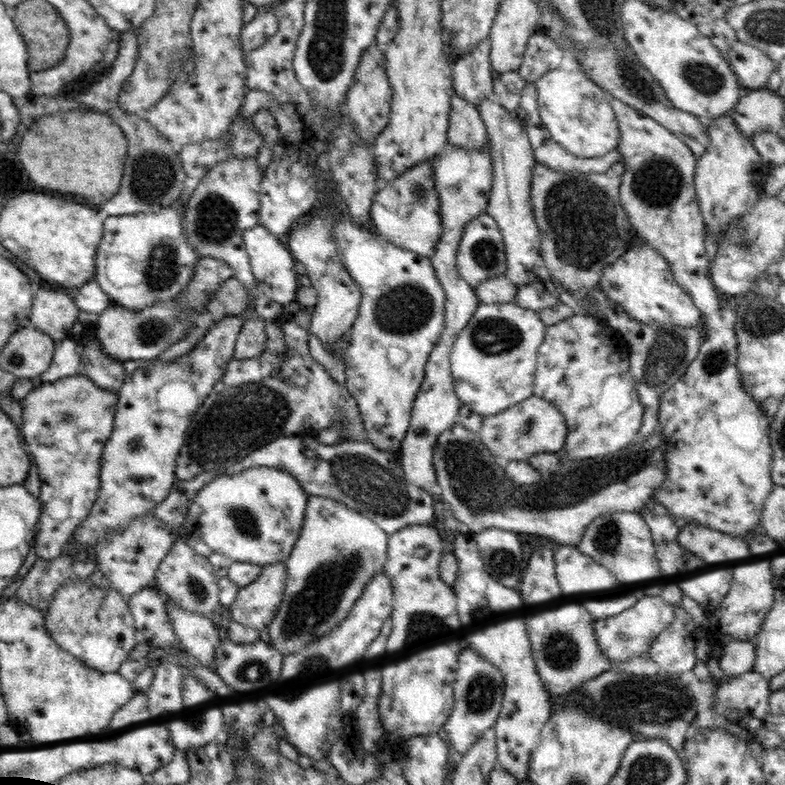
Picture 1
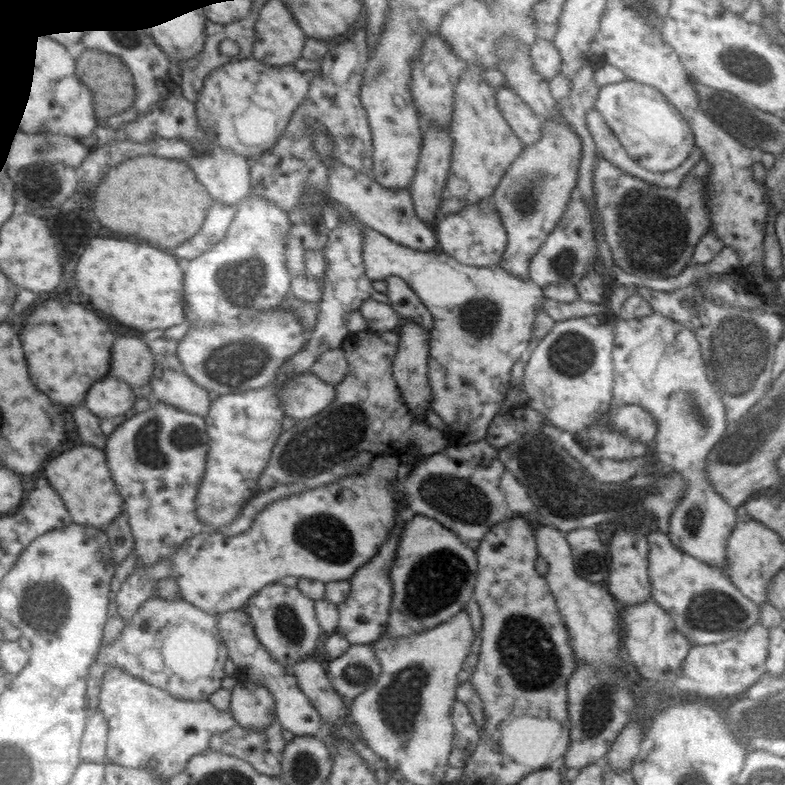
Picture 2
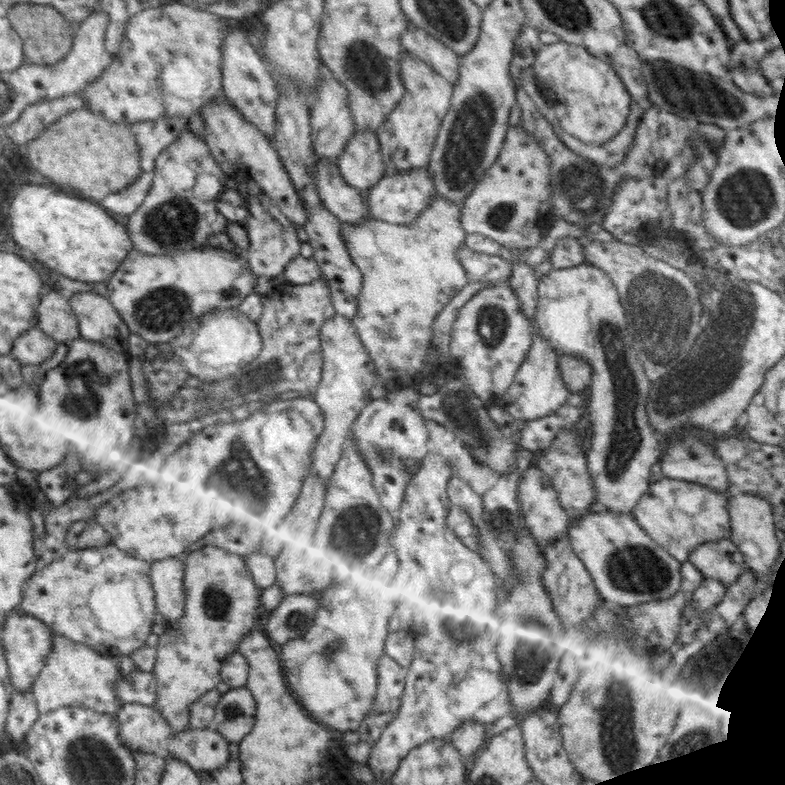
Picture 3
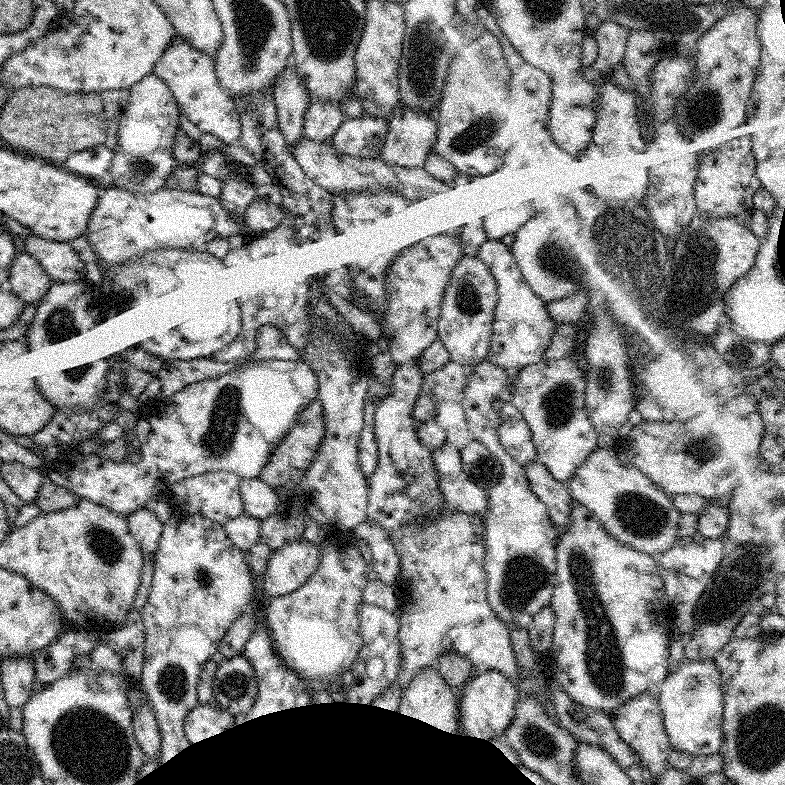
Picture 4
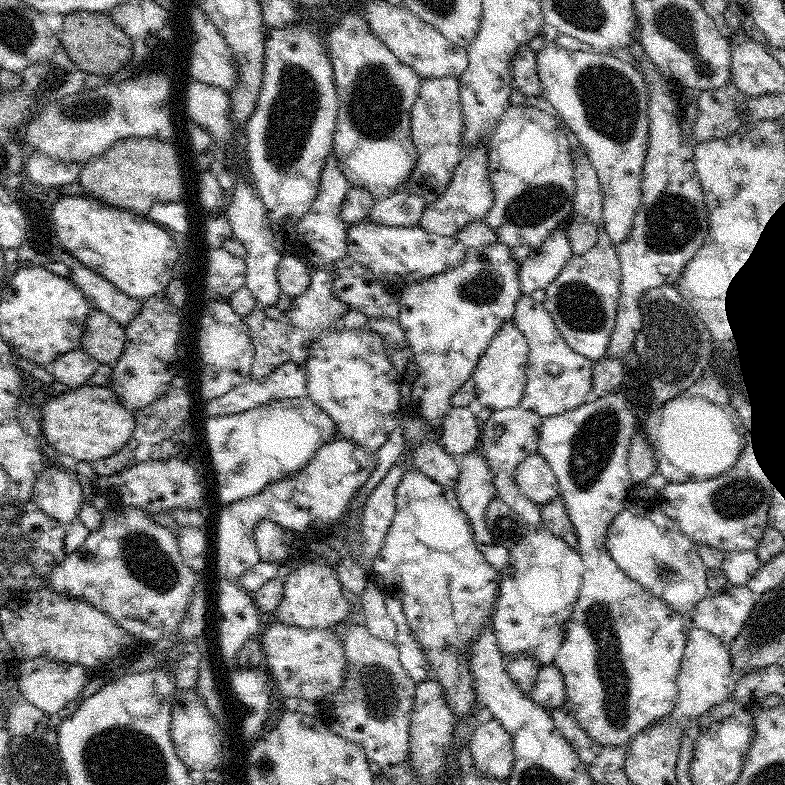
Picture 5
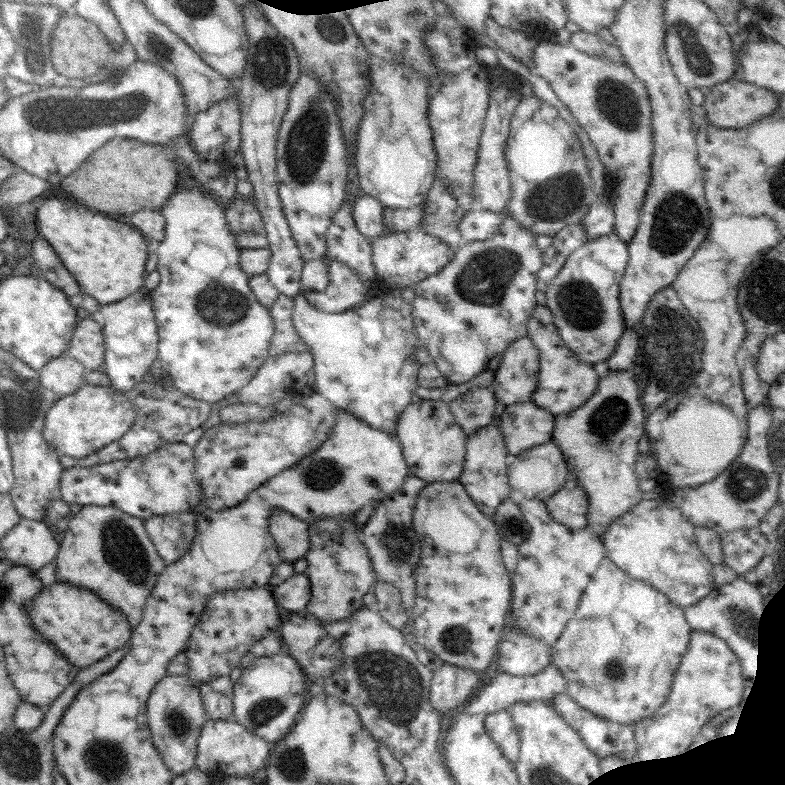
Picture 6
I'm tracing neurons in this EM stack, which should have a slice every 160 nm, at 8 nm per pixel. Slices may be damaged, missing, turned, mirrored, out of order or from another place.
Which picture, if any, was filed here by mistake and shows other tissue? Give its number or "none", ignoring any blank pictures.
none

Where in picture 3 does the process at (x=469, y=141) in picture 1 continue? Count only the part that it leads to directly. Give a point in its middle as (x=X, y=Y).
(x=425, y=48)

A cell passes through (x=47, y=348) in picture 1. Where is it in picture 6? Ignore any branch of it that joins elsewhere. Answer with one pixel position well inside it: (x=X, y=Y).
(x=64, y=376)

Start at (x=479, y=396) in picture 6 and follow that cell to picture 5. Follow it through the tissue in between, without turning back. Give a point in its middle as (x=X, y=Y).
(x=460, y=433)

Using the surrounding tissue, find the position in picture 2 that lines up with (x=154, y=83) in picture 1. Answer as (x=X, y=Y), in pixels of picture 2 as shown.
(x=219, y=121)

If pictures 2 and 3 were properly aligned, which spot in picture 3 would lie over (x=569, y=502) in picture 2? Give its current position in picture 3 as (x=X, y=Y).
(x=492, y=460)

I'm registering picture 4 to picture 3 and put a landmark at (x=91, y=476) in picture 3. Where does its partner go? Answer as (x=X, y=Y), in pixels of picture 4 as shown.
(x=65, y=445)

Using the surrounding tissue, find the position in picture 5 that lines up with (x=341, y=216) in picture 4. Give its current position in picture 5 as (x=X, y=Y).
(x=377, y=284)

